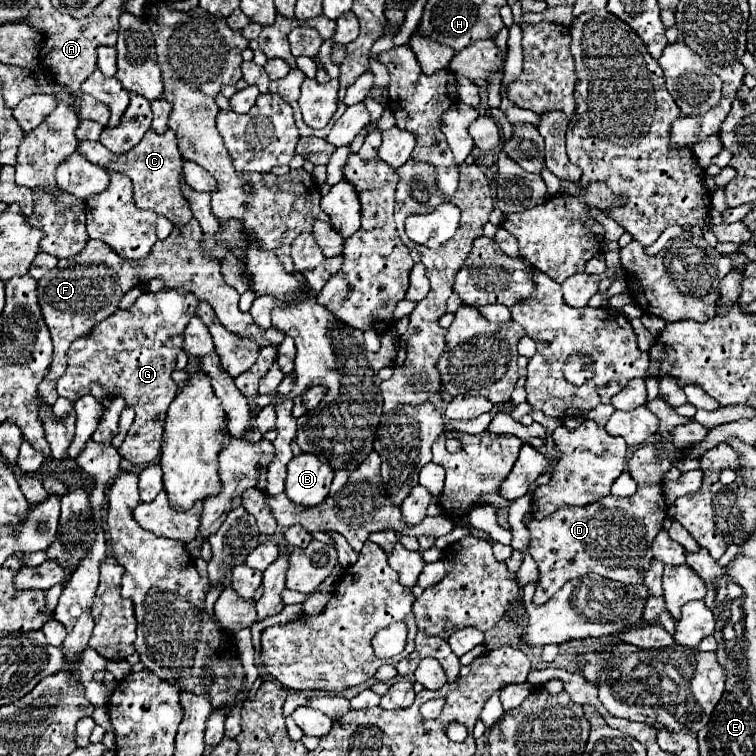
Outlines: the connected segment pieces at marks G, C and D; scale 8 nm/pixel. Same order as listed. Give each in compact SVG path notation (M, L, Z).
M161 289L157 293L143 293L131 309L127 311L117 311L105 321L101 321L89 337L77 339L67 353L67 371L65 375L57 381L57 393L59 397L65 397L69 401L77 401L79 397L89 393L91 381L99 381L109 395L125 395L125 401L135 409L135 421L119 447L119 455L133 465L145 465L151 463L159 455L159 445L161 445L161 435L163 435L163 425L165 425L165 413L171 401L175 399L179 387L171 379L171 373L175 369L175 357L183 349L183 331L185 325L191 321L191 317L197 313L197 297L185 289Z
M149 129L141 143L137 147L133 147L131 151L117 155L111 153L101 141L79 141L77 143L77 153L81 153L83 157L87 157L87 161L127 175L133 181L133 197L135 197L135 205L141 209L151 209L159 215L165 215L171 223L175 225L185 225L187 221L193 219L193 211L189 209L189 203L183 201L183 193L181 193L181 153L177 147L177 139L175 133L171 129L167 129L165 133L157 133L153 129Z
M643 445L629 457L629 473L637 481L637 491L631 497L603 497L593 505L583 507L561 507L557 513L543 517L541 521L533 519L527 527L531 533L529 553L539 567L539 581L537 591L533 597L535 605L549 601L569 579L597 573L611 581L621 581L623 585L641 585L643 577L651 563L651 541L663 529L663 519L667 515L667 503L663 497L663 475L671 469L669 457L657 457L657 445Z

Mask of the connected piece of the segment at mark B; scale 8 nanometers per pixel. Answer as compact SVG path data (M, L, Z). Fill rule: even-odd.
M301 453L287 465L285 493L303 507L317 507L325 501L333 479L331 467L325 467L315 455Z

